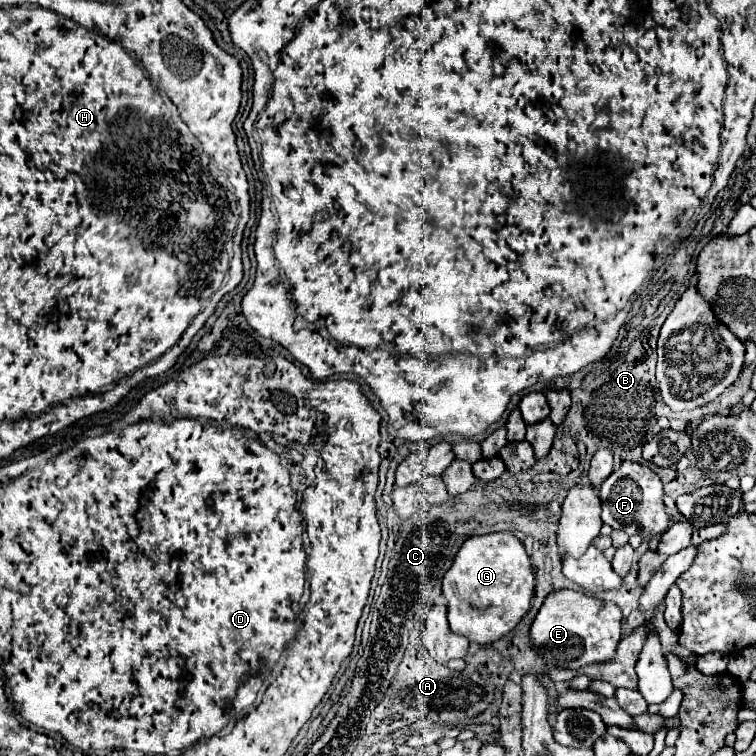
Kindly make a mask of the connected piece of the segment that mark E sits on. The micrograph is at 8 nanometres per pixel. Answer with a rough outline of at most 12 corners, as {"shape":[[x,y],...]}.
{"shape":[[553,591],[531,639],[549,667],[611,661],[621,609]]}

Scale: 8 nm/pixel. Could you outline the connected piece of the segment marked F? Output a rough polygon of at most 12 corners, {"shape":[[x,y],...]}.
{"shape":[[623,461],[599,487],[601,519],[651,539],[669,529],[663,483]]}

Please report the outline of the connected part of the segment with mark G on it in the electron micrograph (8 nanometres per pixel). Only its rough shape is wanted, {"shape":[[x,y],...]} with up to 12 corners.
{"shape":[[513,533],[475,535],[443,577],[449,627],[489,645],[531,607]]}

